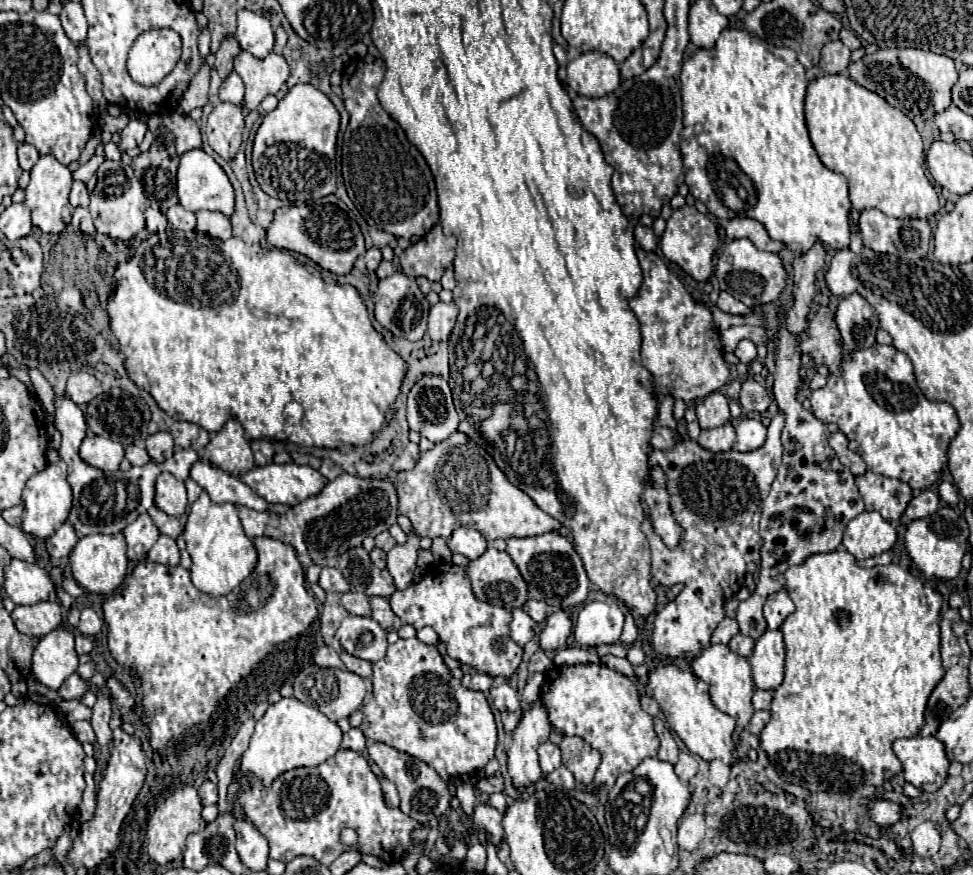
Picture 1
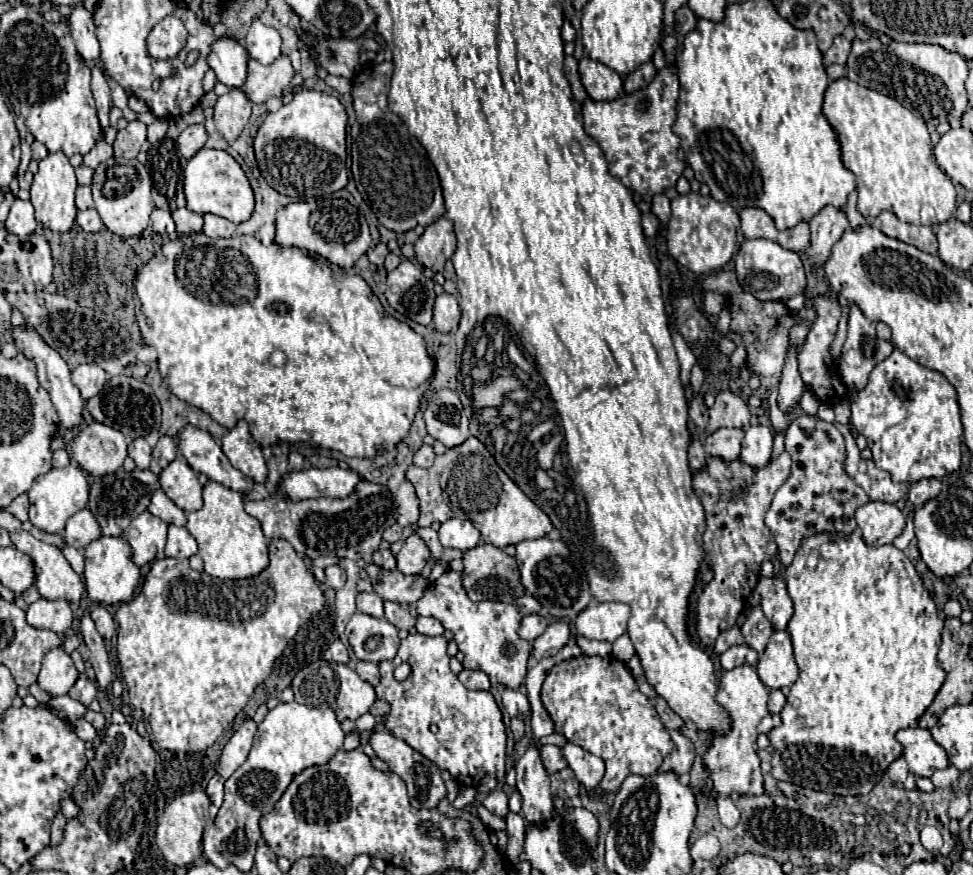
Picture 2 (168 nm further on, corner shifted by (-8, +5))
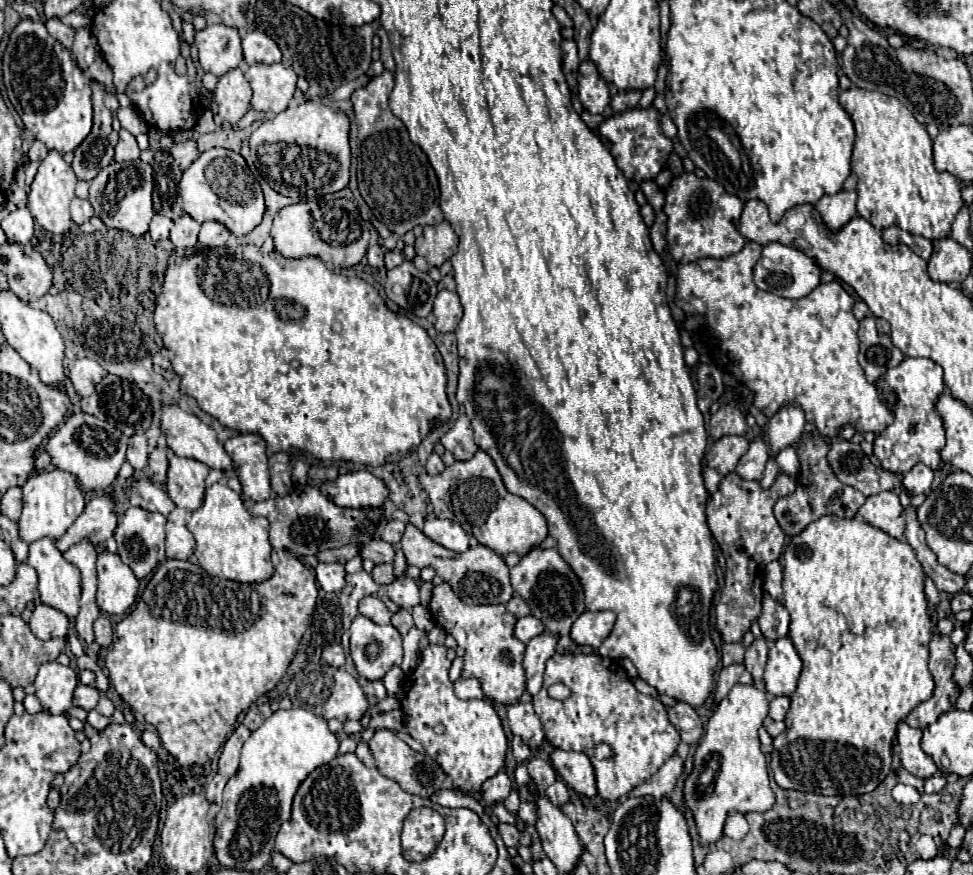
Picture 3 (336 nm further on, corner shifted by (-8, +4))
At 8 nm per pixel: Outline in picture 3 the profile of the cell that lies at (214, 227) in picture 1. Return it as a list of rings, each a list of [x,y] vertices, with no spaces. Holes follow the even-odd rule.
[[[208,220],[202,224],[198,242],[206,248],[220,248],[220,246],[226,246],[228,238],[230,238],[230,230],[224,224]]]

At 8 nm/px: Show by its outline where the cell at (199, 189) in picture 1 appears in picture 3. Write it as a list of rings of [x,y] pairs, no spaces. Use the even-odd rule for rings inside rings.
[[[212,148],[208,152],[202,152],[192,162],[192,166],[184,170],[184,176],[180,180],[180,194],[184,212],[188,212],[194,220],[218,220],[236,236],[244,236],[254,230],[264,216],[262,188],[246,166],[246,160],[232,150]]]

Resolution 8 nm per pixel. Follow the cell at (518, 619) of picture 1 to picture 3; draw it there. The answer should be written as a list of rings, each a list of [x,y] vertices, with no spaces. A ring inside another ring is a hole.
[[[524,616],[524,618],[518,618],[514,636],[516,636],[518,640],[522,640],[522,642],[528,642],[528,640],[532,640],[534,636],[538,636],[538,634],[542,634],[542,632],[544,632],[544,624],[542,624],[538,618],[534,618],[534,616]]]

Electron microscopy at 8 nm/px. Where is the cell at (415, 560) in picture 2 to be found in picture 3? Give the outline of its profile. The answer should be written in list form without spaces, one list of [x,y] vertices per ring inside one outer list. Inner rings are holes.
[[[398,510],[389,518],[405,523],[406,528],[404,536],[400,540],[400,546],[404,550],[406,562],[410,566],[418,566],[418,568],[432,566],[436,570],[436,574],[452,586],[452,590],[460,596],[460,600],[464,604],[506,604],[514,596],[514,588],[510,584],[510,570],[508,570],[504,558],[500,554],[496,554],[494,550],[490,550],[488,546],[476,544],[474,548],[470,546],[466,552],[458,554],[458,552],[442,548],[440,544],[430,540],[422,530],[408,524],[408,515],[404,511]]]

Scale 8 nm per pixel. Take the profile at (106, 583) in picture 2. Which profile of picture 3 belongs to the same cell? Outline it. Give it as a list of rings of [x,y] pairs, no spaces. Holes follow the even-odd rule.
[[[102,550],[98,554],[98,590],[96,602],[104,614],[126,614],[136,602],[138,578],[116,552]]]

